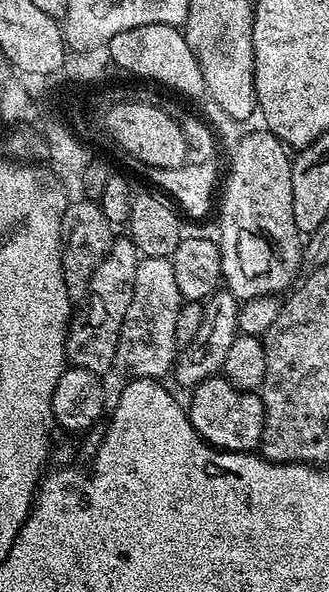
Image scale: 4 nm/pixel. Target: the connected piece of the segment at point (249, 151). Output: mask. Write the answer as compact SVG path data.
M265 128L244 135L230 158L230 175L225 175L220 190L216 241L222 257L222 282L239 300L281 295L281 290L289 291L295 285L298 269L303 269L304 238L292 216L291 161L287 147Z

